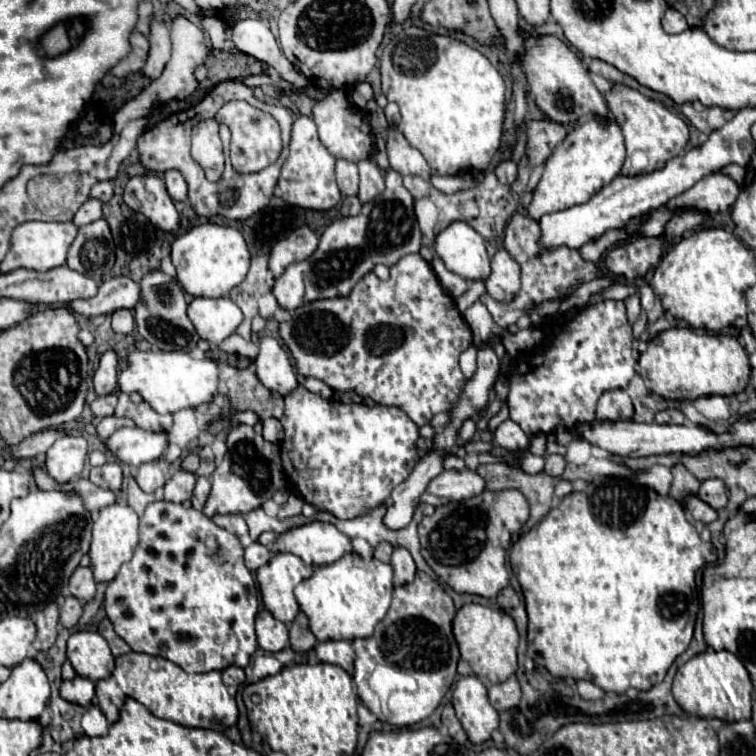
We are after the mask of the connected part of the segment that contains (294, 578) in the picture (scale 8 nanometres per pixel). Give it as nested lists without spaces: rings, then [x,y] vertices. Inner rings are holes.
[[[277,553],[269,565],[257,569],[257,583],[261,591],[263,605],[287,625],[297,617],[299,603],[293,589],[313,573],[313,567],[303,563],[301,557],[293,553]]]

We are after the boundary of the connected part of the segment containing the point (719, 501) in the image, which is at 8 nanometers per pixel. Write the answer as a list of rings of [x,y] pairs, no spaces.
[[[707,479],[701,483],[697,497],[713,509],[723,509],[727,505],[727,485],[721,479]]]

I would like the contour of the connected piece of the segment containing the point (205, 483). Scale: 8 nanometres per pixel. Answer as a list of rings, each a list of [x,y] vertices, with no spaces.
[[[199,477],[197,479],[197,485],[193,489],[193,497],[191,497],[191,503],[193,503],[193,509],[201,511],[205,507],[205,501],[209,497],[209,489],[211,489],[211,483],[207,477]]]

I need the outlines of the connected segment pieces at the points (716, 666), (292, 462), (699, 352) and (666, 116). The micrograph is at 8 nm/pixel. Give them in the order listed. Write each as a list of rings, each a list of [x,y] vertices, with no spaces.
[[[713,651],[695,655],[677,669],[673,679],[673,697],[689,713],[703,719],[721,719],[727,723],[751,719],[751,679],[743,663],[729,651]]]
[[[299,385],[285,397],[285,415],[281,417],[281,425],[285,431],[281,441],[281,461],[295,493],[317,511],[327,511],[337,519],[361,517],[367,511],[383,505],[391,495],[391,489],[409,477],[419,459],[415,447],[419,439],[419,427],[405,411],[397,407],[369,407],[365,403],[347,405],[335,399],[323,399],[321,395],[315,395]]]
[[[675,327],[659,333],[653,337],[647,345],[647,351],[641,353],[639,357],[639,369],[649,381],[649,389],[665,399],[697,399],[703,395],[735,395],[745,389],[751,367],[747,361],[745,349],[739,345],[739,341],[734,336],[721,333],[708,332],[703,329],[693,329],[691,327]]]
[[[615,85],[607,95],[607,105],[615,117],[615,121],[621,125],[623,135],[625,135],[625,149],[627,149],[627,159],[623,163],[621,173],[627,177],[633,177],[637,173],[653,173],[661,169],[661,165],[667,165],[673,157],[681,155],[683,149],[689,143],[689,127],[687,123],[671,113],[667,107],[661,103],[643,97],[639,91]]]

